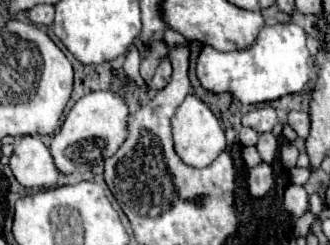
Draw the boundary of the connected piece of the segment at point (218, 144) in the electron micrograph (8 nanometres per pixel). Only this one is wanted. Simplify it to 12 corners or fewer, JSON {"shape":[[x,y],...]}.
{"shape":[[188,95],[172,119],[178,157],[208,167],[226,147],[212,109]]}

